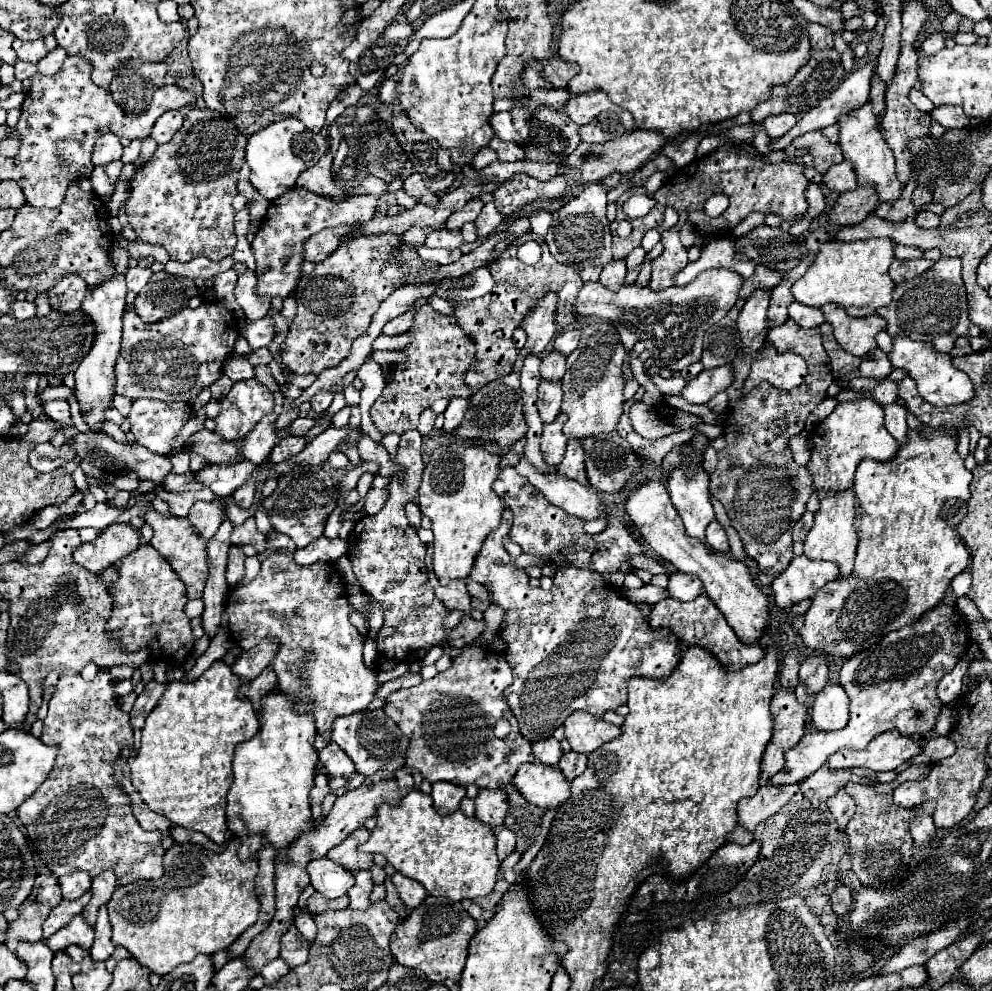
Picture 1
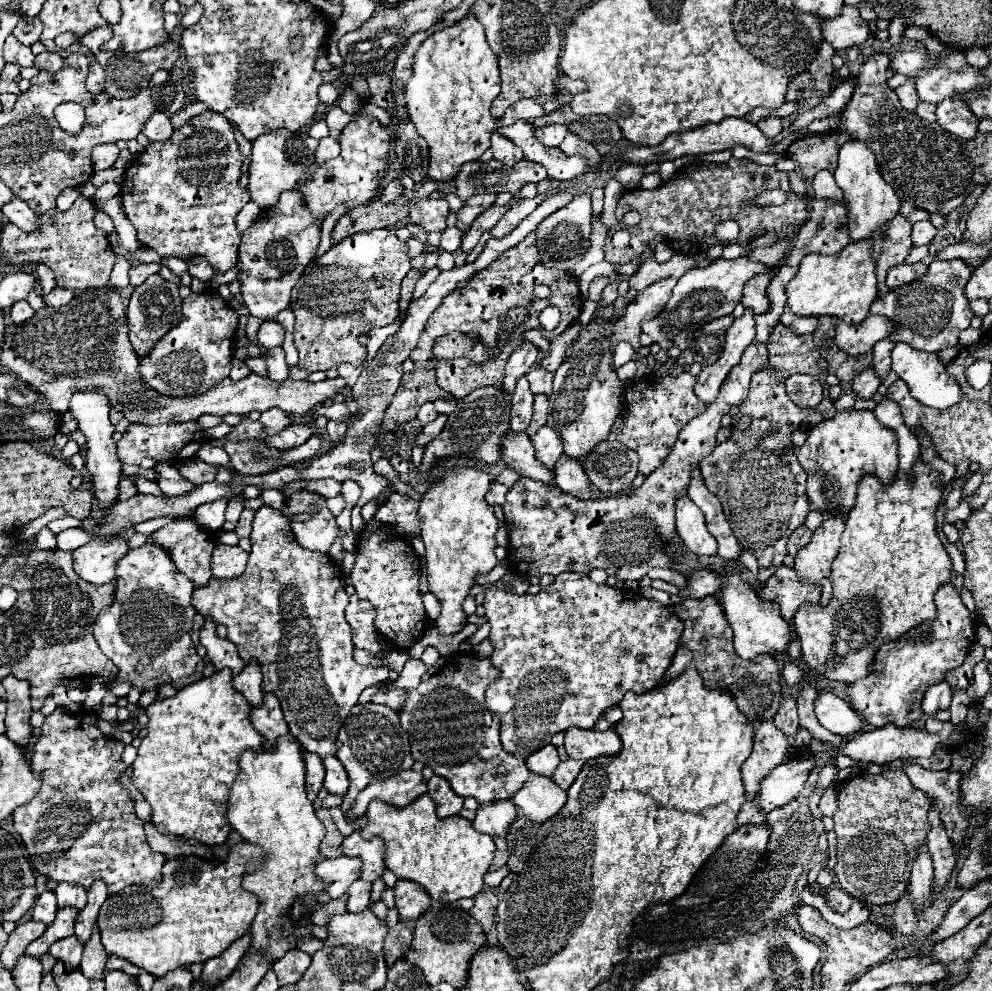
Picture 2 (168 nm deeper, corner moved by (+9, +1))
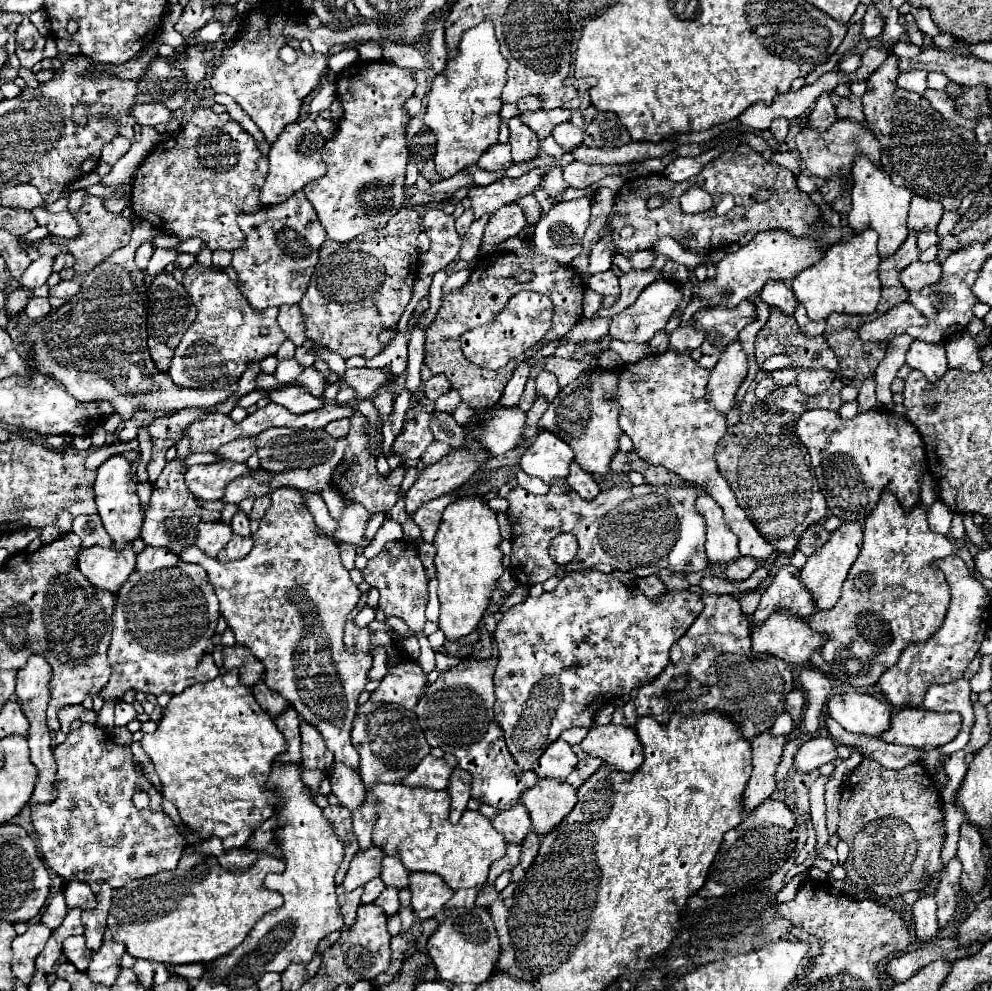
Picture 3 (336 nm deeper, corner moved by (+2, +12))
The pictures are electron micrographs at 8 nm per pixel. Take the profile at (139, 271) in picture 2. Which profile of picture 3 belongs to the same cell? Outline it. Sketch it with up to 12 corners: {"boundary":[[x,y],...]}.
{"boundary":[[155,249],[145,273],[155,277],[177,259],[175,249]]}

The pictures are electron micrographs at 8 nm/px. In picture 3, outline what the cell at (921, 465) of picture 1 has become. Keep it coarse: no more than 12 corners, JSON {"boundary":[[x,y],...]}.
{"boundary":[[887,489],[841,599],[809,617],[831,675],[877,683],[949,607],[953,553]]}

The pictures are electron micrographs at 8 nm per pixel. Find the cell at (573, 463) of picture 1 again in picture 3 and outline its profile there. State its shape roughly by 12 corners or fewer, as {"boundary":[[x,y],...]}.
{"boundary":[[571,463],[567,483],[583,497],[595,499],[599,485],[591,473]]}

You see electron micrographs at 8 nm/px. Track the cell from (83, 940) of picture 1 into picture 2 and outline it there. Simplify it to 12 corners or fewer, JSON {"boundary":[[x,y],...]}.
{"boundary":[[76,936],[52,944],[50,954],[66,970],[80,966],[82,946]]}

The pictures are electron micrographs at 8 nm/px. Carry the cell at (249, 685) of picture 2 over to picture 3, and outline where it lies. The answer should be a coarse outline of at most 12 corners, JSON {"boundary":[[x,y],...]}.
{"boundary":[[257,681],[251,689],[253,695],[277,717],[289,707],[289,701],[279,693],[267,689],[263,681]]}

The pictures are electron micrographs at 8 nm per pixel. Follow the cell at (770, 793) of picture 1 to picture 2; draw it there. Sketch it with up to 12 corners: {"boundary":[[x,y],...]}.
{"boundary":[[812,756],[792,758],[762,780],[762,810],[798,796],[814,766]]}

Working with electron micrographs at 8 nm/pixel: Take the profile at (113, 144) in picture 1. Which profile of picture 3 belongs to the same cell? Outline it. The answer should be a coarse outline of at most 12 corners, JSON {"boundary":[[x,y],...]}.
{"boundary":[[117,135],[105,143],[101,161],[113,165],[129,151],[131,141]]}

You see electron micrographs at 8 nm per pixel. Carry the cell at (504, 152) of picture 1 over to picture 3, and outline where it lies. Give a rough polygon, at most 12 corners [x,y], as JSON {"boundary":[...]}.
{"boundary":[[509,119],[509,145],[515,163],[537,155],[537,135]]}

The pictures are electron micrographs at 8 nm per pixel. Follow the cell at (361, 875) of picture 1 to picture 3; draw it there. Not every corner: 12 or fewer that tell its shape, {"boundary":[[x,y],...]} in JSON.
{"boundary":[[381,877],[371,879],[363,891],[363,903],[373,903],[385,889]]}

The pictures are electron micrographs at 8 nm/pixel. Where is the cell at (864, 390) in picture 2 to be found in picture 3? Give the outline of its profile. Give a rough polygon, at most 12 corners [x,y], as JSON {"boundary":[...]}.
{"boundary":[[867,377],[859,389],[861,411],[875,407],[875,377]]}

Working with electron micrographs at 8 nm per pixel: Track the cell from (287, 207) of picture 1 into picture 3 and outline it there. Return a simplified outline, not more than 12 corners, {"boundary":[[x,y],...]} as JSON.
{"boundary":[[303,191],[239,217],[239,291],[295,305],[327,239]]}

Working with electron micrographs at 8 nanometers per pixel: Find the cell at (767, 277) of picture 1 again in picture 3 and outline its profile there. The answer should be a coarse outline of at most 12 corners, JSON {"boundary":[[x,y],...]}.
{"boundary":[[783,281],[763,285],[759,299],[793,315],[797,305],[793,291]]}

